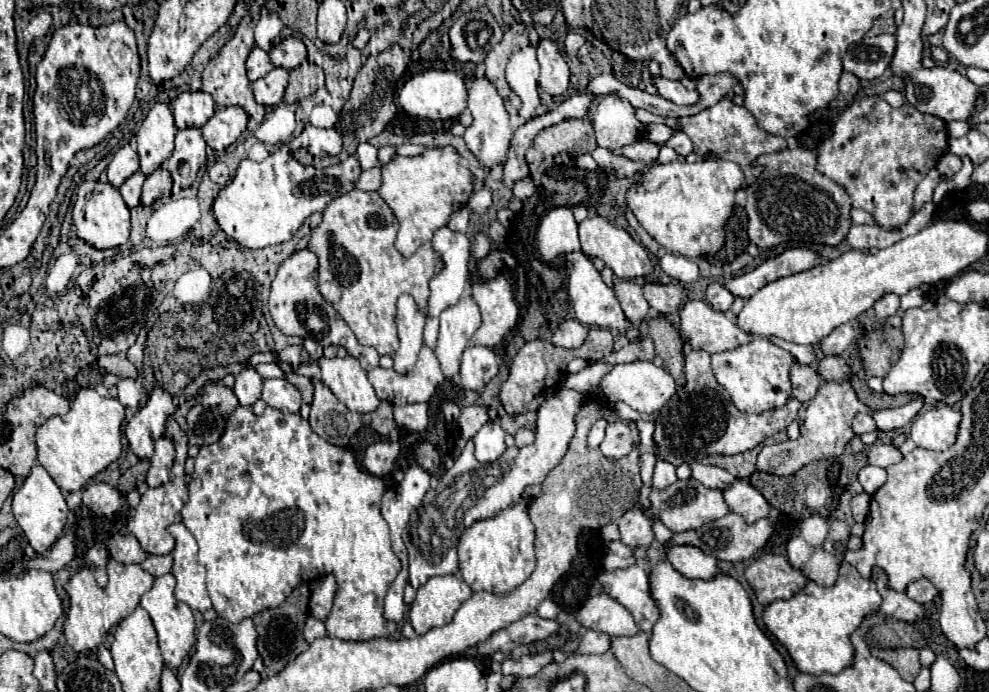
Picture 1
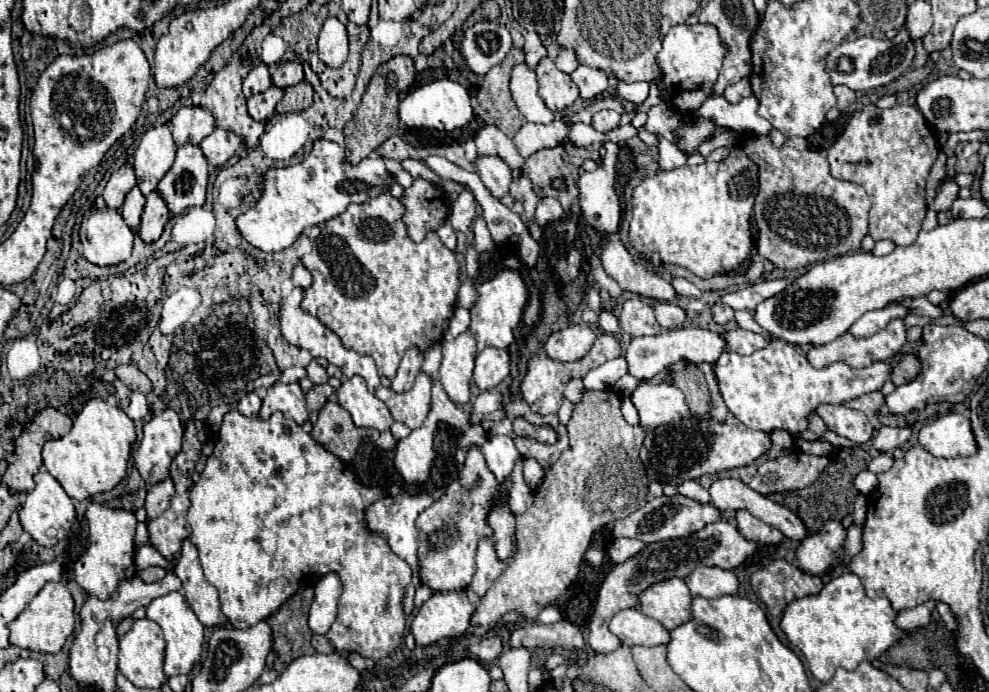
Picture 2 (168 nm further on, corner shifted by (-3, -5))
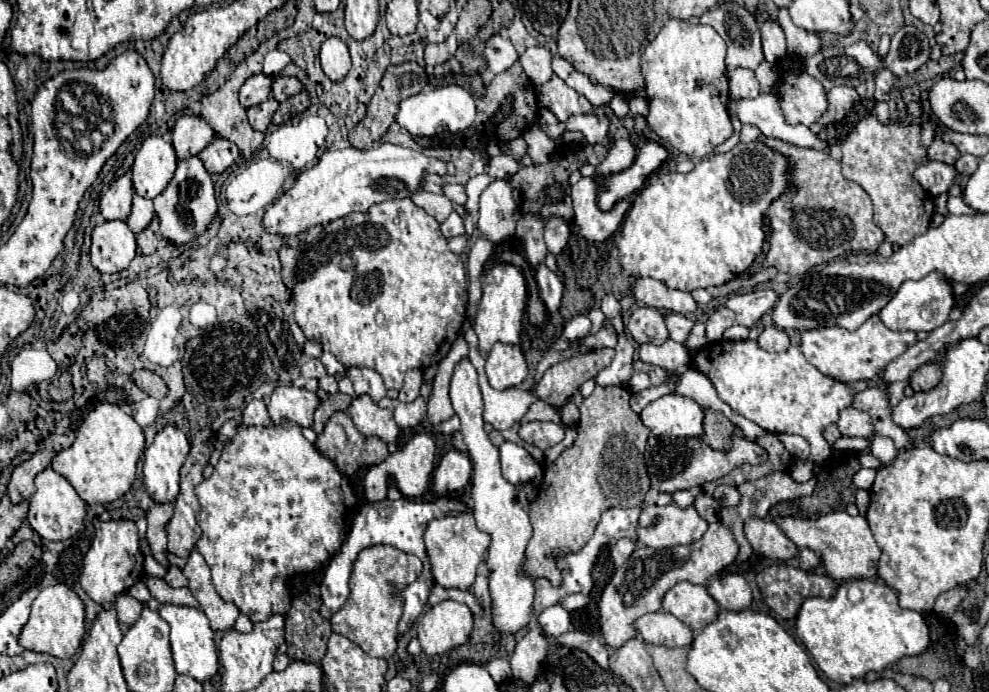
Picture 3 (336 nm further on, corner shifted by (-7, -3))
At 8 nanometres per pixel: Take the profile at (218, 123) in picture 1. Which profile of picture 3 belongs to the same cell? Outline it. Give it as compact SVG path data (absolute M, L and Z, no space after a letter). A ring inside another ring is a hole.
M219 136L199 154L199 158L209 174L225 172L237 160L237 156L239 156L239 148L233 142L219 138Z

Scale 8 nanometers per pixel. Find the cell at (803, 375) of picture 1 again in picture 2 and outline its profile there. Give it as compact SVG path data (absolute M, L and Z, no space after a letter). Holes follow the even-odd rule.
M819 404L815 412L825 420L829 430L853 440L855 444L865 444L867 440L873 438L873 426L869 424L867 416L859 410L851 410L845 406Z

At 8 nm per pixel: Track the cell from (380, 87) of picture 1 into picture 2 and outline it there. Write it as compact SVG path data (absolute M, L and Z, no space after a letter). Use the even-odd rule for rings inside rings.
M395 56L389 62L381 64L375 70L375 76L367 84L367 92L361 98L359 110L345 124L345 146L349 152L349 162L357 164L363 158L367 158L371 152L379 148L381 142L385 142L391 134L397 134L399 128L399 94L411 86L415 78L415 66L409 56Z

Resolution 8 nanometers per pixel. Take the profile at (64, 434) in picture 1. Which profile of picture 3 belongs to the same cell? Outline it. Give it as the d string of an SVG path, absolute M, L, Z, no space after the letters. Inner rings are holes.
M101 404L83 420L71 448L61 450L53 458L53 470L59 472L75 492L89 504L107 504L119 500L135 482L137 462L145 450L141 426L125 414L117 404Z

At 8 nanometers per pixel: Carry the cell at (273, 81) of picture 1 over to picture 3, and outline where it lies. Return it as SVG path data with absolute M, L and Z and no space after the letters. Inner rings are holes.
M273 96L267 102L261 102L259 106L251 106L247 110L247 118L249 118L251 128L259 130L259 132L265 132L267 126L271 124L271 118L273 118L277 108L279 108L279 102Z

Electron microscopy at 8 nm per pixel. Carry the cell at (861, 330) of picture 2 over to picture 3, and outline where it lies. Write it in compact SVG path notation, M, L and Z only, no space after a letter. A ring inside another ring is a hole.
M931 272L923 280L903 282L897 294L891 298L891 302L879 312L879 316L887 328L897 330L897 332L907 332L907 330L931 332L949 320L953 306L955 306L955 294L951 290L951 280L947 280L939 272Z

